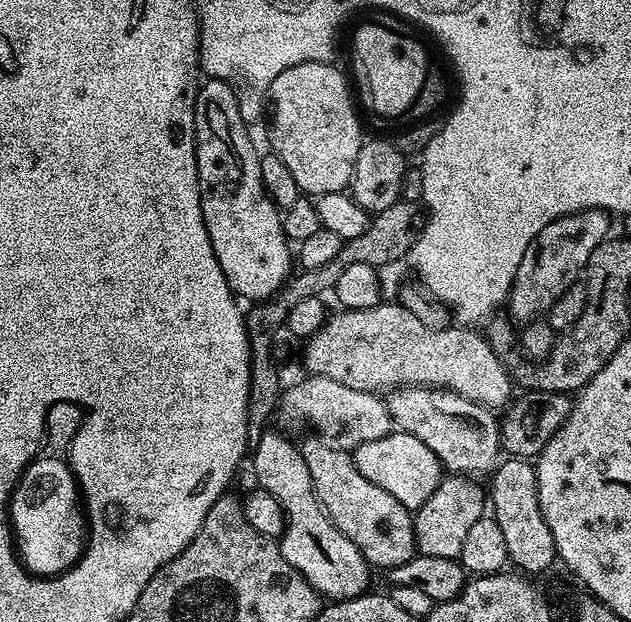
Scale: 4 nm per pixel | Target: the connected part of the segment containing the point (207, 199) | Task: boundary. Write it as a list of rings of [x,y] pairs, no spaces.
[[[208,79],[196,90],[196,170],[200,184],[200,210],[218,255],[218,267],[226,275],[226,283],[237,298],[245,297],[248,303],[264,301],[272,297],[284,286],[294,269],[294,257],[288,254],[290,242],[284,236],[284,223],[281,210],[269,197],[262,183],[260,170],[261,154],[256,153],[256,145],[248,134],[249,126],[240,114],[240,97],[227,81]]]

